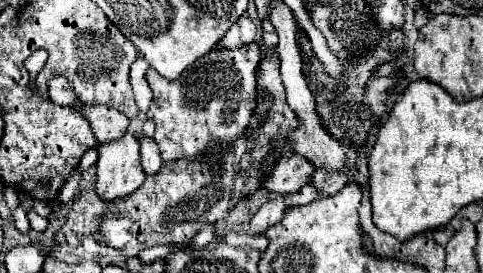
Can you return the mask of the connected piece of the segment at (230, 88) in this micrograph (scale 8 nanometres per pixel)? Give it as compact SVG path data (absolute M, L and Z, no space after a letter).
M256 42L234 50L210 50L198 62L190 64L180 78L166 80L154 68L148 68L146 82L152 88L152 104L148 118L156 124L154 140L164 162L178 158L194 158L208 146L232 142L250 126L256 110L254 70L262 60Z

